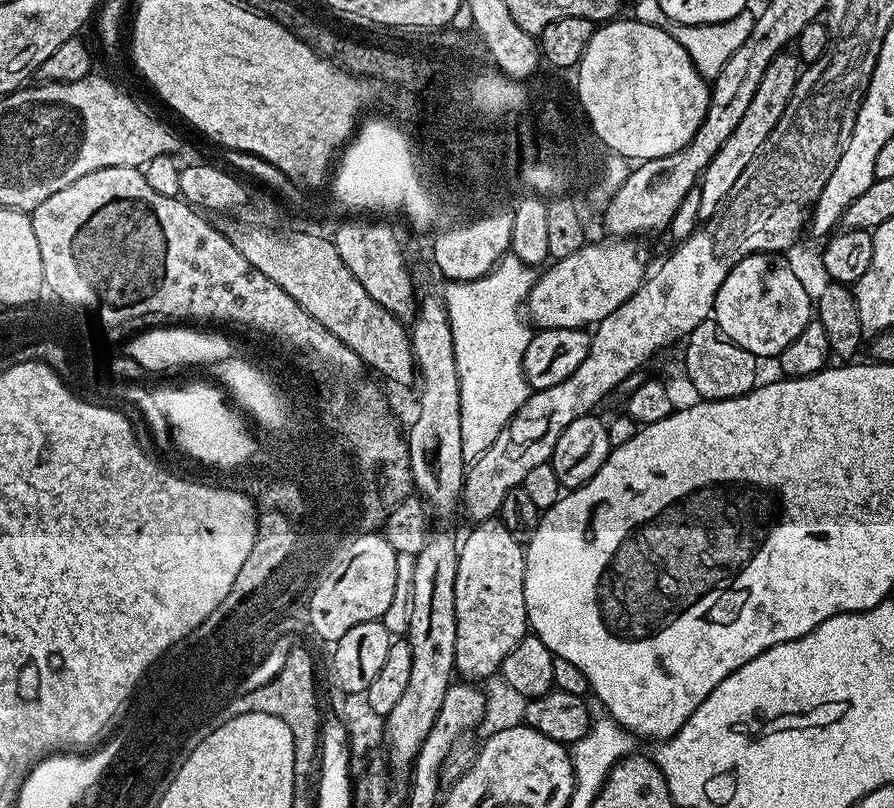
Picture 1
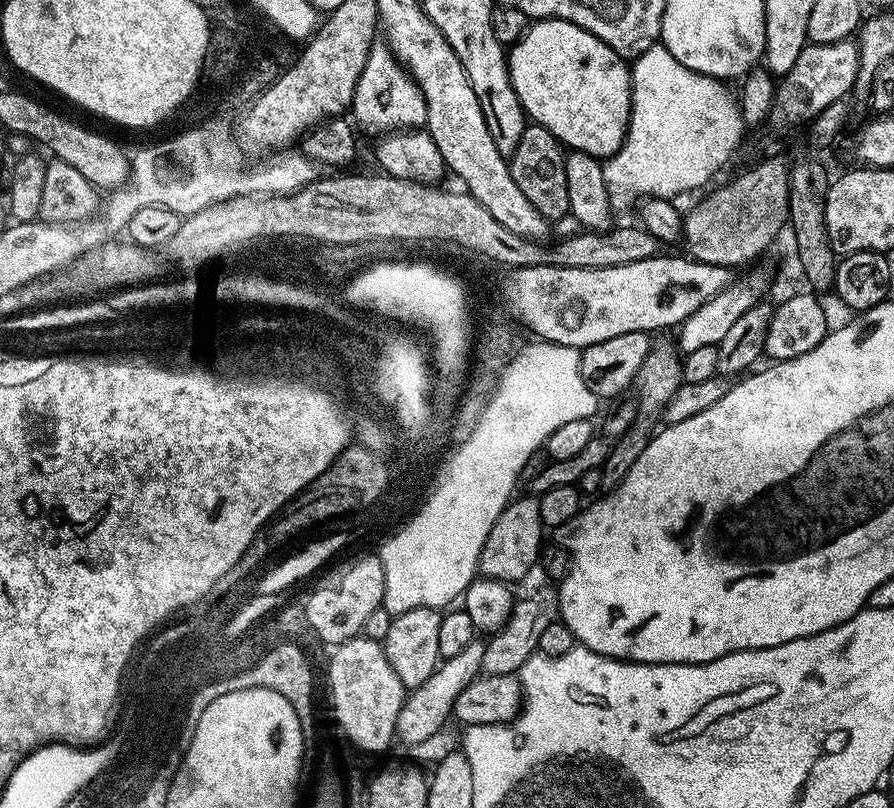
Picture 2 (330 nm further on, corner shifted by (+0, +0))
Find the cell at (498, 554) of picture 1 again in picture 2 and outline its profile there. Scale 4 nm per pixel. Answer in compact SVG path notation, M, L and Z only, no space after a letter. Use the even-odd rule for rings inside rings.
M517 495L509 500L508 505L502 510L498 522L494 522L494 526L480 551L480 566L478 569L480 576L489 576L495 580L513 582L512 580L522 579L535 564L537 567L542 556L542 545L545 543L546 529L542 522L539 499L535 495L527 495Z

